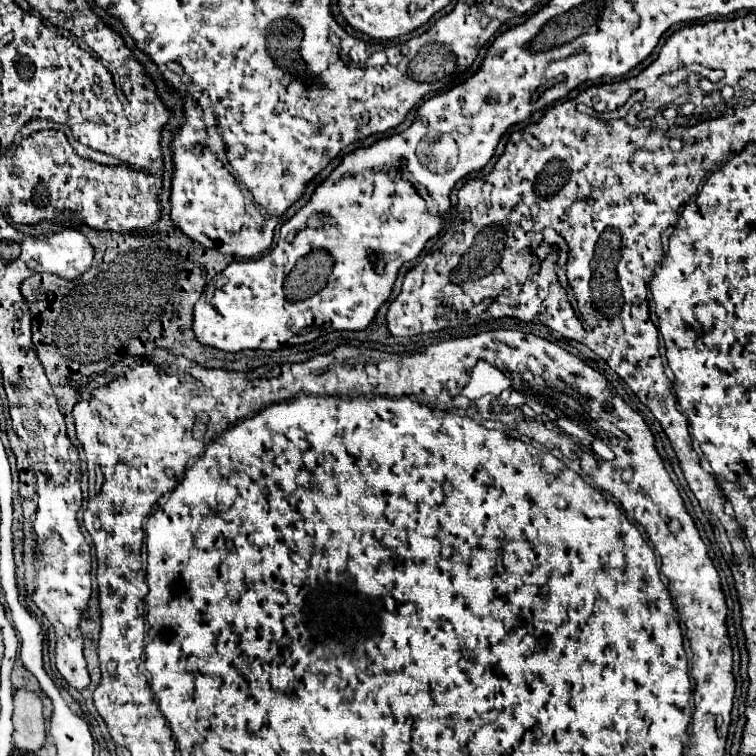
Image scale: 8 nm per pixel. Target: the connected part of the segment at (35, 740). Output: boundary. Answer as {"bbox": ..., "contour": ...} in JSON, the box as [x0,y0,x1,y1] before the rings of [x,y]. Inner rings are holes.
{"bbox":[12,688,46,752],"contour":[[[24,688],[14,692],[14,734],[12,740],[18,750],[36,752],[46,738],[46,722],[42,716],[42,702],[34,692]]]}

